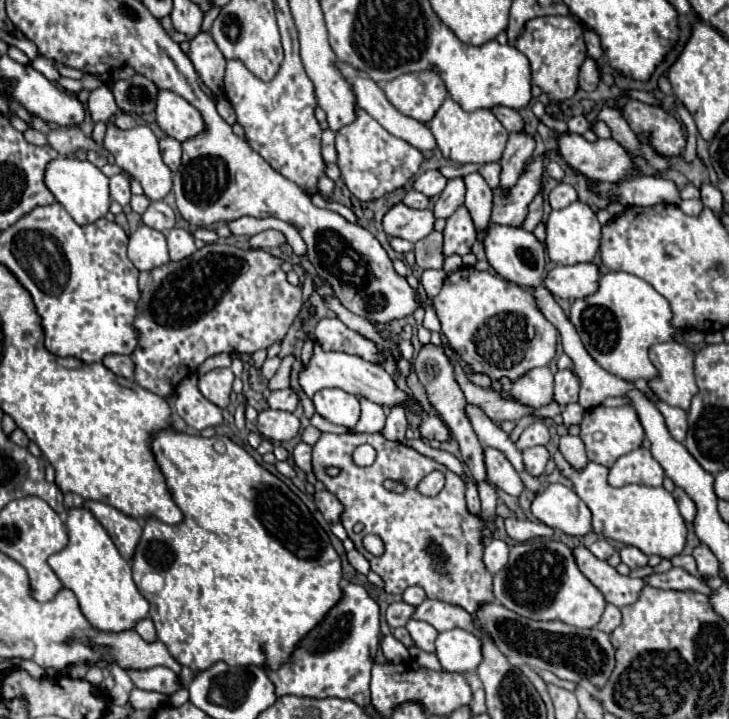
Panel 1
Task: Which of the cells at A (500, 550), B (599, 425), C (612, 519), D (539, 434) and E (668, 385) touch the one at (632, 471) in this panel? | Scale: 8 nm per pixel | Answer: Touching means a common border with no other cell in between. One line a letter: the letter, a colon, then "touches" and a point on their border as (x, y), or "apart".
A: apart
B: touches (625, 454)
C: touches (629, 483)
D: apart
E: apart

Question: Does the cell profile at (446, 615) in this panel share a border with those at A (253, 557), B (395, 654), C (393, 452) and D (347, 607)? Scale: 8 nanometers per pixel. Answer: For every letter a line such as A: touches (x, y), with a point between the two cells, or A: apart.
A: apart
B: apart
C: touches (452, 605)
D: apart

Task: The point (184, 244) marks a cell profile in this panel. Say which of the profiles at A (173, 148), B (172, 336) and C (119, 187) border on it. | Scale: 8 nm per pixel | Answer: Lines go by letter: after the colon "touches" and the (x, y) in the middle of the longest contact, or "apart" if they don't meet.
A: apart
B: touches (184, 258)
C: apart

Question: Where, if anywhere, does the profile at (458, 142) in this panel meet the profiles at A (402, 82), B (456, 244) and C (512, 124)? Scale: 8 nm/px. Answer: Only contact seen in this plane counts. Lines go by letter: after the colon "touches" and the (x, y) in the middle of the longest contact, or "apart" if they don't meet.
A: touches (437, 109)
B: apart
C: touches (499, 121)

